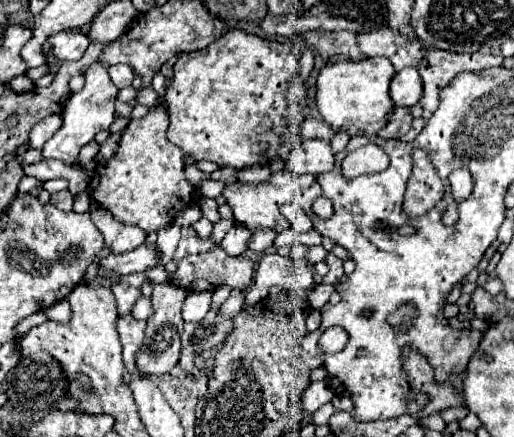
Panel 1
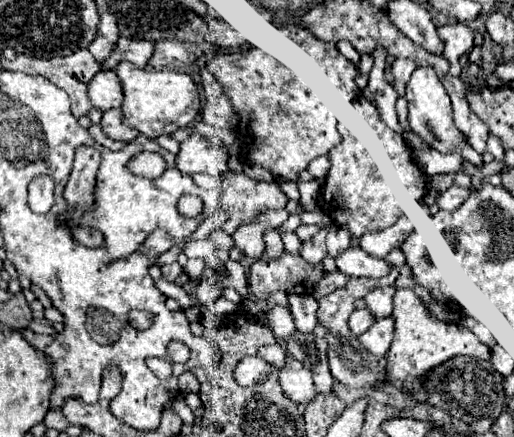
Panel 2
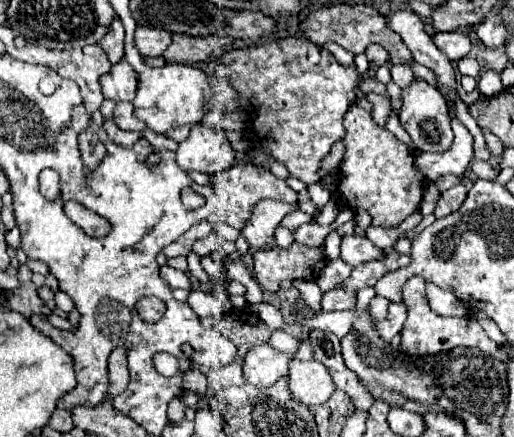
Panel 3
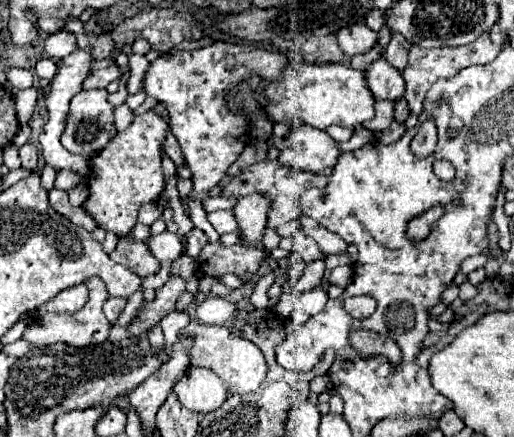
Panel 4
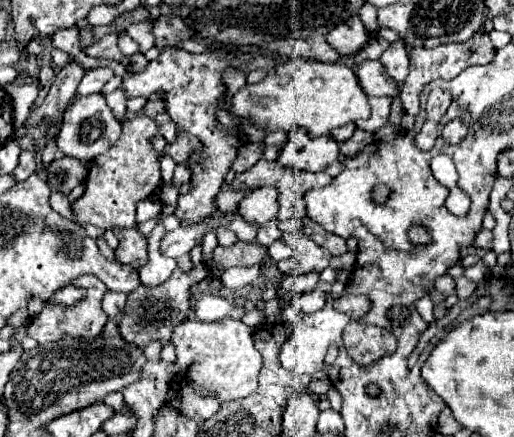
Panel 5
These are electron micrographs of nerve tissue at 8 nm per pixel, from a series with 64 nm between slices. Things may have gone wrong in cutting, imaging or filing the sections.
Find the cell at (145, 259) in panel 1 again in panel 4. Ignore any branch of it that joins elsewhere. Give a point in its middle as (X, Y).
(169, 246)

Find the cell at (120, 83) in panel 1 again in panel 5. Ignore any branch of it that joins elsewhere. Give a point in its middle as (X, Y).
(95, 80)

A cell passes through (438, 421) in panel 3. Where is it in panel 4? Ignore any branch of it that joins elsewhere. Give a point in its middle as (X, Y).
(75, 432)

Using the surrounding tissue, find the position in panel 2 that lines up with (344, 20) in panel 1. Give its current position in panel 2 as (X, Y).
(159, 29)

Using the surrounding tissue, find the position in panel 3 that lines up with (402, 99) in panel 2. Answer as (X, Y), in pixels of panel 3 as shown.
(397, 104)

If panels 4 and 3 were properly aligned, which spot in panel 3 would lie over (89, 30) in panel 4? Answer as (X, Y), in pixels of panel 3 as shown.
(424, 30)

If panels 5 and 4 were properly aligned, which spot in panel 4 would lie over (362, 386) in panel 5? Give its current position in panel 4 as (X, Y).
(362, 386)

